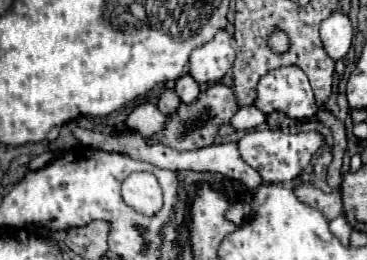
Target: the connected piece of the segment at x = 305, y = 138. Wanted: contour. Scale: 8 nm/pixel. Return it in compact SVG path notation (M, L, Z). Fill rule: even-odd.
M254 130L245 134L238 144L243 160L251 168L255 168L265 182L283 184L283 182L293 182L303 172L303 168L311 162L313 154L323 148L323 136L319 132L283 134L283 132L273 132L273 130Z

